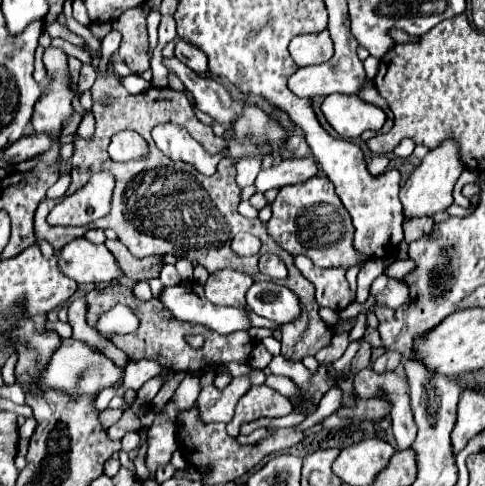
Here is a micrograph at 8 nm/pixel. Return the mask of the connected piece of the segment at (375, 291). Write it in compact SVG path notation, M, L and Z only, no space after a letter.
M382 273L370 285L370 295L376 299L376 303L380 301L380 305L386 305L390 309L398 309L400 305L410 301L410 287L406 285L406 281L394 279L394 277L388 277Z

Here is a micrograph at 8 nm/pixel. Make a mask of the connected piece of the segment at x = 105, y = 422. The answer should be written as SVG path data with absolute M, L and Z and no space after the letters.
M106 409L106 411L98 413L98 421L100 421L100 425L102 425L104 429L108 429L108 427L114 425L114 423L118 423L120 417L122 417L122 409Z

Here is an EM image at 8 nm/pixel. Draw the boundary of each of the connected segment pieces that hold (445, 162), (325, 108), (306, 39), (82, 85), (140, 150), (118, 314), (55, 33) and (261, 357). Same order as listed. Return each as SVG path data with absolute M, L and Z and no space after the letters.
M444 141L440 147L432 149L426 159L416 167L416 171L410 175L406 185L400 189L400 201L402 201L402 213L404 219L414 217L432 217L436 213L446 211L452 205L452 187L460 173L464 171L464 165L458 157L458 147L454 141Z
M328 95L322 103L322 113L342 139L360 137L366 129L380 131L386 121L386 113L380 107L362 101L358 95Z
M328 31L310 33L310 35L296 35L290 41L290 47L288 49L290 49L290 55L292 55L292 59L296 61L298 67L324 63L334 53L332 39L330 39Z
M84 63L80 69L80 81L78 81L78 91L84 93L86 89L90 89L94 85L96 79L96 69L90 63Z
M120 131L110 141L110 157L114 161L134 161L148 153L148 143L136 131Z
M116 305L108 313L104 313L98 319L96 331L104 337L110 337L112 333L132 333L138 327L138 317L126 309L126 305Z
M54 23L54 25L50 25L46 31L50 33L50 37L60 37L60 39L66 39L66 41L70 41L70 43L78 45L78 47L84 47L84 45L86 45L82 37L78 37L77 34L72 33L72 31L70 31L66 25L62 25L62 23Z
M258 341L256 343L256 347L254 347L254 351L252 351L252 355L250 355L250 367L256 367L256 369L264 369L268 363L270 363L270 359L272 359L272 355L266 351L266 347Z

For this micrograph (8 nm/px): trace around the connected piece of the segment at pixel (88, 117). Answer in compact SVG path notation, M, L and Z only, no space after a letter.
M88 111L84 117L82 117L82 123L80 123L80 127L78 127L78 135L82 135L82 137L90 137L90 135L94 135L94 115Z

